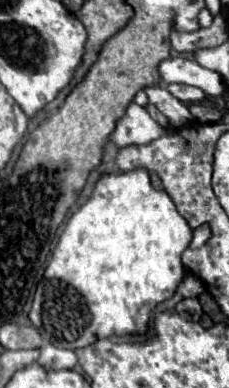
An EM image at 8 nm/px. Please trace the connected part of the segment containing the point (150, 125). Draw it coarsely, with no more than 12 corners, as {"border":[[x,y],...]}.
{"border":[[131,102],[111,134],[117,146],[147,144],[163,134]]}

